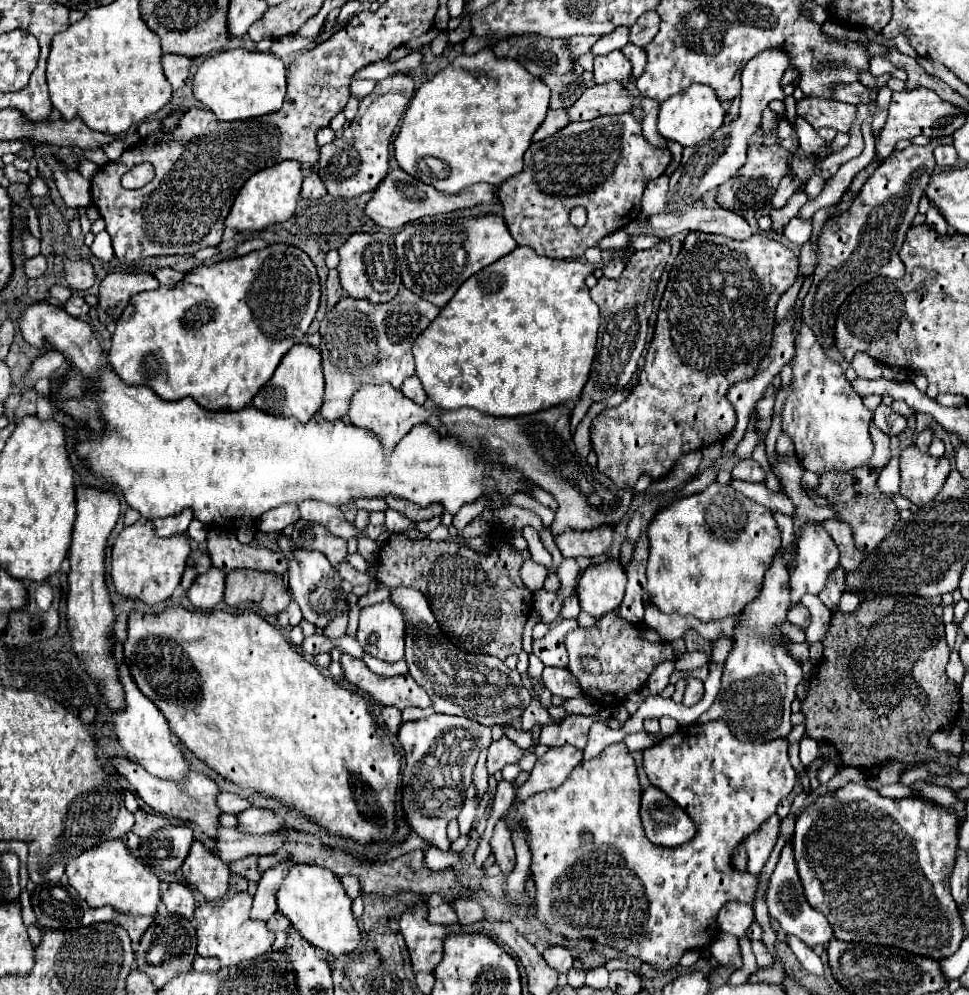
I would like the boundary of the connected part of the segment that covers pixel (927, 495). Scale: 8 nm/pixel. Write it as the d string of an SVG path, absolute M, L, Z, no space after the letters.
M910 445L900 455L900 495L914 505L924 505L938 495L948 473L950 463L946 457L936 459Z

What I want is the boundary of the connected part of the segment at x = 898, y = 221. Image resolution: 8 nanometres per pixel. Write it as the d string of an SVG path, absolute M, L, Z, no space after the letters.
M938 137L924 147L910 145L902 151L894 151L864 183L848 213L826 221L822 227L818 241L820 263L816 267L810 291L804 297L802 317L806 325L812 327L818 341L826 345L826 349L834 345L834 323L838 307L854 287L878 275L892 279L900 279L904 275L904 265L898 257L898 251L906 239L914 215L918 213L920 197L924 195L928 179L936 166L932 151L938 145L950 143L952 137Z

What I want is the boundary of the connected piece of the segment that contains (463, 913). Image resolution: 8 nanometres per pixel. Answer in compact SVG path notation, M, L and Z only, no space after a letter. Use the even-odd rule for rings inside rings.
M456 897L456 899L448 901L448 903L454 905L456 917L458 917L458 923L460 923L460 925L470 925L470 923L474 923L474 921L484 919L482 907L480 907L474 899L470 899L470 897Z

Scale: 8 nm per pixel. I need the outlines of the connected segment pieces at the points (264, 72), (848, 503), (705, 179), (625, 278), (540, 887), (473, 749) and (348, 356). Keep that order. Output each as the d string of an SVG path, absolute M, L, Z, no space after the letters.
M228 49L206 57L192 85L194 97L210 109L220 121L238 121L274 113L282 107L286 95L286 67L274 53Z
M870 423L870 437L874 441L874 455L870 457L868 463L846 473L836 473L836 471L824 473L820 475L818 487L814 487L816 495L830 501L832 509L838 515L838 521L844 521L846 525L850 525L854 533L854 543L862 551L874 551L882 543L882 539L894 529L894 523L898 519L896 505L876 485L882 467L890 461L890 437L882 433L874 423Z
M768 49L758 53L758 57L752 57L742 67L742 101L740 101L740 117L724 123L708 141L702 141L694 147L686 147L682 153L680 167L670 177L670 193L668 193L668 207L684 209L690 207L694 201L698 201L706 191L712 187L718 187L720 183L728 181L746 161L746 147L752 137L752 133L758 131L760 115L768 107L772 99L784 99L784 91L780 87L780 79L784 71L790 67L790 57L782 53L782 49Z
M660 241L656 247L646 251L632 253L624 273L618 279L600 277L598 283L590 289L592 299L600 307L600 329L598 329L598 345L596 357L590 371L590 379L584 387L582 395L592 397L594 401L604 401L616 391L624 389L632 375L638 369L638 361L642 349L646 345L646 329L648 317L652 313L652 301L656 295L660 271L664 269L664 261L670 257L670 245Z
M722 719L710 721L710 723L694 723L688 727L680 727L676 733L664 737L662 741L658 741L654 747L644 751L644 771L650 779L650 783L658 789L662 789L668 797L674 799L674 803L678 803L688 815L690 819L694 819L694 823L698 823L698 835L684 845L678 845L674 849L666 849L666 847L658 847L654 849L654 845L644 837L644 829L642 829L642 821L640 821L640 781L638 781L638 773L636 773L636 765L634 759L628 751L628 747L624 743L614 743L608 745L598 757L580 763L570 777L566 779L566 783L556 789L556 791L544 791L544 793L536 793L524 801L518 801L516 805L512 805L508 817L506 817L506 825L508 829L516 829L518 823L524 825L526 829L526 841L530 845L532 851L532 865L530 865L530 873L536 885L536 919L550 931L556 935L564 935L568 939L576 939L576 941L584 941L584 939L592 939L598 945L606 945L612 947L616 951L622 951L630 957L638 957L640 961L648 963L650 967L654 967L656 971L670 971L678 965L678 959L682 957L684 951L688 949L706 949L714 939L718 929L712 929L712 925L716 923L718 911L726 901L744 901L744 903L752 903L754 901L754 893L756 893L756 885L758 885L758 877L752 877L750 873L740 873L730 865L732 859L732 851L738 847L738 843L742 843L750 833L754 833L770 815L776 813L778 803L788 797L794 789L796 783L796 771L790 765L788 759L788 741L786 739L776 739L770 743L740 743L728 729L728 725Z
M434 715L424 721L402 723L398 741L402 743L406 755L402 795L408 821L420 837L428 839L438 849L448 851L450 843L446 837L446 825L450 819L456 819L462 809L462 793L472 783L472 771L480 749L492 743L490 727L452 715L446 715L446 725L440 725L438 717Z
M404 285L400 287L396 299L382 305L370 305L362 299L342 297L320 323L320 353L326 389L318 415L328 421L344 417L350 397L368 383L390 383L392 387L400 389L404 379L414 375L414 339L438 317L438 313L440 309L436 305L430 305L428 301L416 297Z

